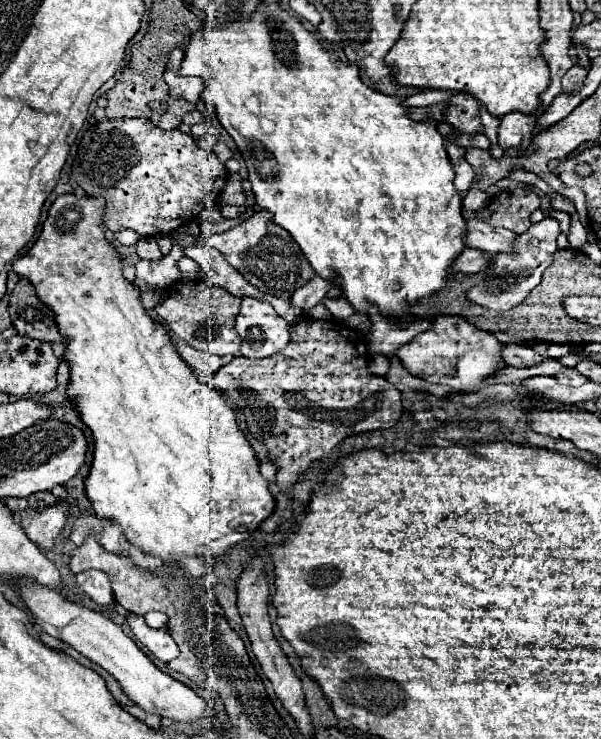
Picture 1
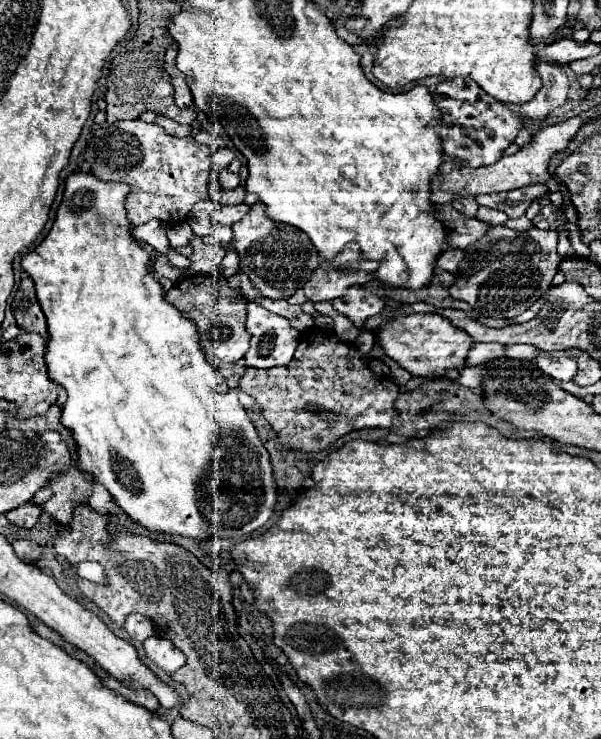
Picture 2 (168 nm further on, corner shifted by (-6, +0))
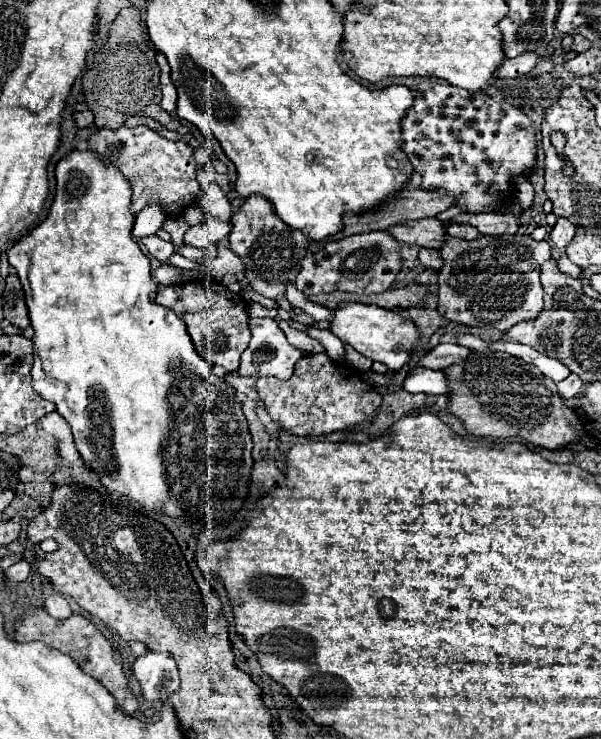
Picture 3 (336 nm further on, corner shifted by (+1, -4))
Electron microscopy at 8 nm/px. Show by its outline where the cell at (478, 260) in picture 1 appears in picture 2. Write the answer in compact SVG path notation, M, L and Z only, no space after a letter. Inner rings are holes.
M448 245L448 247L444 249L444 253L440 253L440 255L438 255L436 265L438 265L440 269L444 269L444 271L454 273L454 271L458 269L458 263L462 261L462 257L464 257L462 249L454 249L454 247L450 247L450 245Z

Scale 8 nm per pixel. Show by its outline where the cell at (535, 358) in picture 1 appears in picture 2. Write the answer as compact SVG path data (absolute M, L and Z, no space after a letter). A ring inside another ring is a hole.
M472 343L468 357L466 357L466 365L464 367L474 367L492 359L500 359L504 357L504 345L500 343Z

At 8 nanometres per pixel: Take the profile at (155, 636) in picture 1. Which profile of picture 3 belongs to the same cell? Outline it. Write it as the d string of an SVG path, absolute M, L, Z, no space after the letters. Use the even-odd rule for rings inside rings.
M147 651L135 659L133 673L139 679L147 701L165 699L169 693L179 689L179 671L169 653Z

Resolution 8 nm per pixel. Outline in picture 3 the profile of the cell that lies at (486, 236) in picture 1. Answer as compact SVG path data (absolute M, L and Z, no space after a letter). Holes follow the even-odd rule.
M429 217L429 219L399 223L399 225L391 227L391 235L401 243L439 249L447 237L447 229L445 229L443 221L439 221L437 217L433 217L433 219Z

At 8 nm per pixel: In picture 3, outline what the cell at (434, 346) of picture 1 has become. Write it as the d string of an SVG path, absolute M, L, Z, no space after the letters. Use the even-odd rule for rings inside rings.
M341 303L339 309L335 309L333 319L329 319L329 323L329 331L335 333L343 343L349 343L355 351L359 351L371 361L385 363L391 371L399 371L409 361L413 345L421 337L421 329L411 319L405 319L399 313L377 305Z

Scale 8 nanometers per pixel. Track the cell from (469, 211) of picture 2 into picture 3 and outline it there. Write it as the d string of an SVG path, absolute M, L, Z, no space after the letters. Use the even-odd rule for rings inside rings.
M449 223L447 225L447 233L451 235L451 237L461 237L461 239L477 239L479 237L479 233L477 233L477 229L473 229L471 225L465 225L465 223Z

